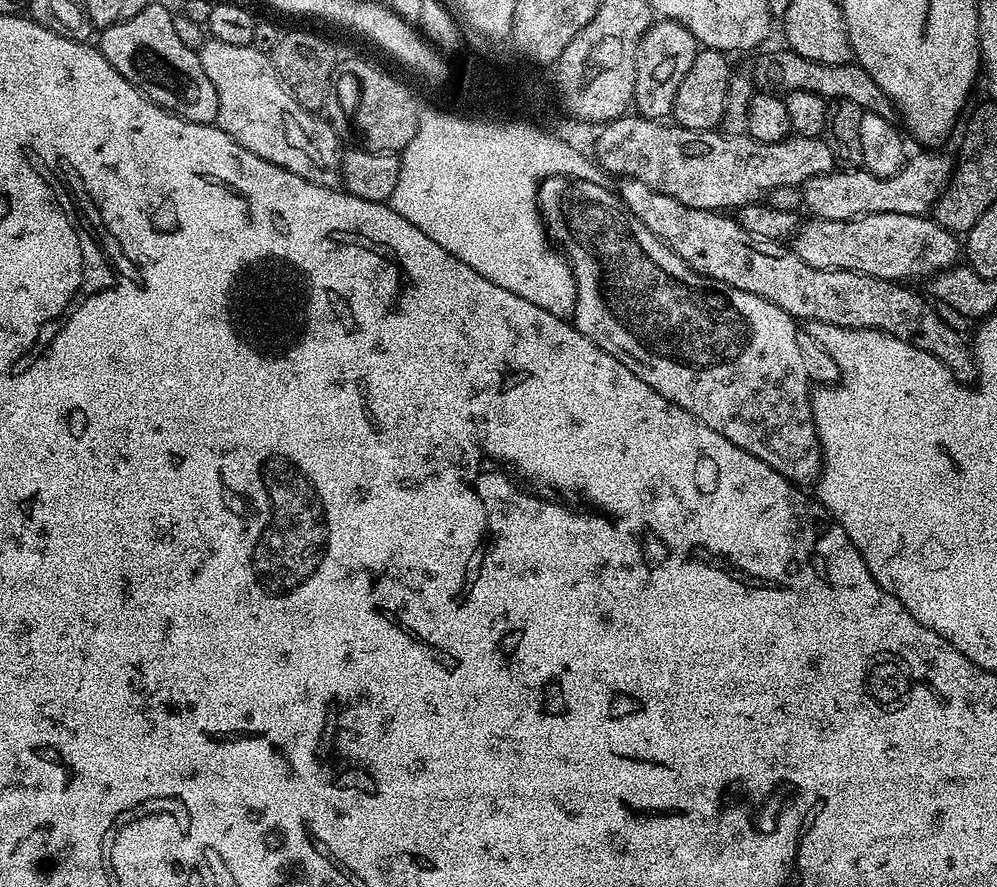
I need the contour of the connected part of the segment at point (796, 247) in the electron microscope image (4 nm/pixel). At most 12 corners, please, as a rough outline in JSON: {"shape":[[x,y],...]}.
{"shape":[[928,216],[809,219],[793,252],[814,269],[910,282],[962,246]]}

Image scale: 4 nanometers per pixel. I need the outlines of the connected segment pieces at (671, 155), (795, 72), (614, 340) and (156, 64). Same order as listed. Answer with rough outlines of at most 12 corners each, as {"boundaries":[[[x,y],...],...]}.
{"boundaries":[[[622,115],[609,177],[707,212],[837,167],[818,136],[758,142]],[[792,49],[757,58],[757,89],[854,102],[892,123],[896,105],[859,64]],[[547,176],[574,327],[820,479],[797,321],[698,274],[611,187]],[[173,13],[99,33],[106,62],[167,112],[215,124],[218,94]]]}

